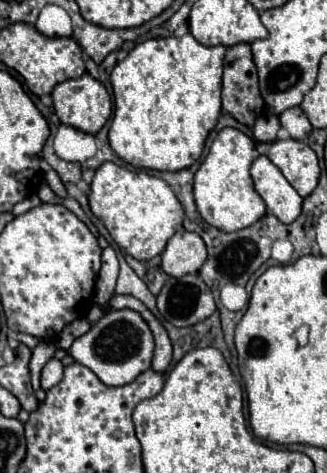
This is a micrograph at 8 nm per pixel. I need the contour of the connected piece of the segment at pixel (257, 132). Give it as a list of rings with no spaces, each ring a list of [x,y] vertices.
[[[261,116],[253,124],[253,136],[259,142],[275,142],[279,128],[281,128],[281,124],[279,124],[277,116]]]

